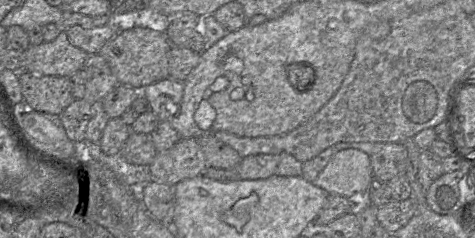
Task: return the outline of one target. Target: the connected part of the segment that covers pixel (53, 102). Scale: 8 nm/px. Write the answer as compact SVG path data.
M18 73L23 101L33 111L60 116L74 100L69 77Z

